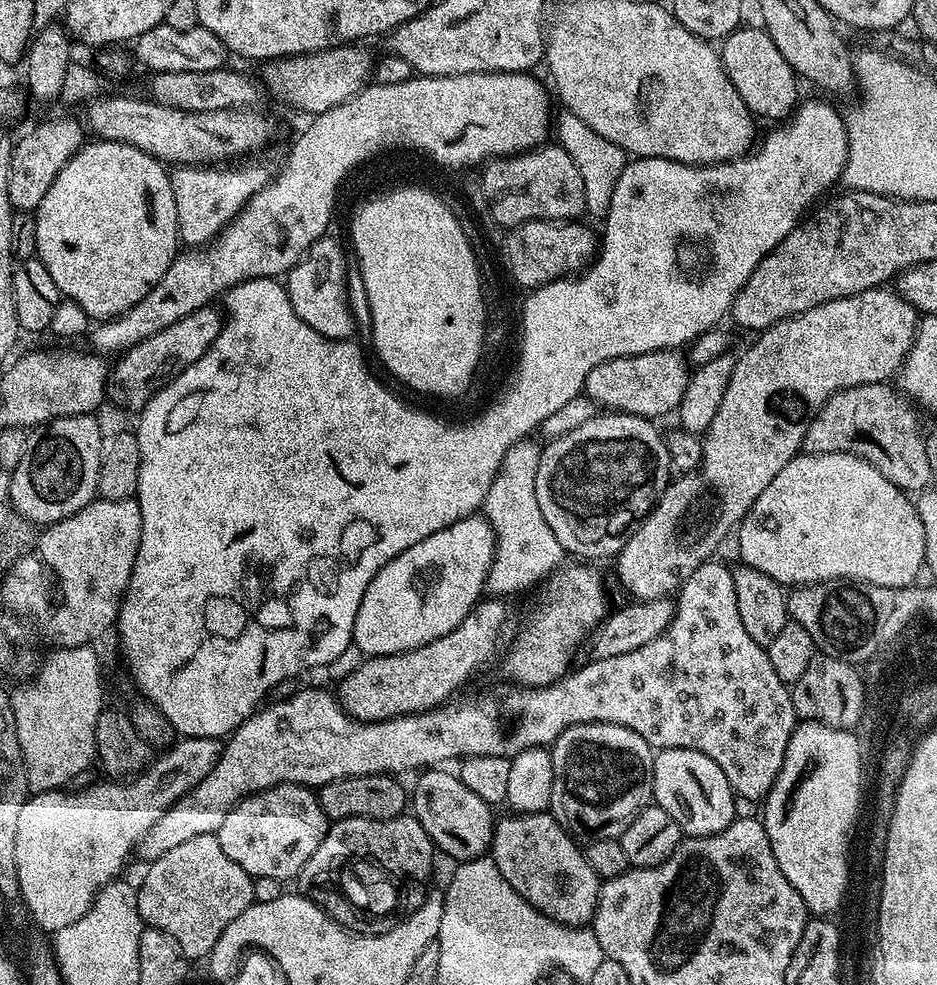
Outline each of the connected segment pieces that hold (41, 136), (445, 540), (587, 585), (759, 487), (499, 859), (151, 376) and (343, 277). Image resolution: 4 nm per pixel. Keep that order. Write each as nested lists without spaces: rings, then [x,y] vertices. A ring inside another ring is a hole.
[[[79,119],[76,120],[44,120],[37,128],[30,129],[21,140],[17,139],[13,143],[6,190],[16,212],[35,210],[42,202],[46,190],[50,190],[50,182],[58,178],[58,170],[62,170],[72,155],[84,147],[86,128]]]
[[[473,514],[464,520],[446,526],[446,530],[438,530],[438,534],[430,534],[430,538],[422,538],[418,546],[410,546],[410,550],[402,550],[366,586],[362,594],[362,606],[358,606],[358,618],[354,618],[352,642],[362,650],[365,657],[385,656],[409,652],[415,648],[426,646],[426,642],[434,642],[434,638],[442,638],[442,634],[450,634],[470,614],[470,610],[480,603],[486,592],[488,571],[492,565],[492,555],[496,552],[496,536],[492,527],[483,515]]]
[[[572,563],[576,564],[561,566],[548,576],[543,585],[545,588],[542,598],[525,618],[524,625],[521,628],[519,625],[503,657],[504,672],[509,676],[505,677],[513,685],[545,688],[547,684],[553,684],[555,680],[567,676],[573,667],[572,659],[575,658],[576,651],[583,646],[584,639],[586,644],[609,615],[608,592],[604,589],[603,578],[592,569],[595,567],[587,563]]]
[[[881,286],[879,288],[871,288],[865,292],[859,292],[853,296],[847,296],[846,298],[831,300],[822,306],[814,306],[802,314],[791,316],[782,322],[771,324],[768,328],[763,329],[757,335],[760,337],[744,353],[739,353],[736,365],[734,366],[734,374],[730,374],[730,382],[726,386],[726,394],[722,397],[722,406],[718,406],[718,414],[714,414],[714,422],[710,422],[707,432],[703,433],[698,470],[677,475],[669,483],[668,487],[660,495],[660,499],[656,501],[651,512],[636,525],[636,532],[628,539],[626,546],[620,551],[620,555],[615,557],[616,576],[620,579],[621,586],[632,595],[629,597],[635,598],[640,602],[643,600],[663,600],[671,597],[679,589],[680,585],[683,584],[684,580],[690,578],[690,574],[694,574],[694,570],[698,570],[698,566],[702,566],[708,560],[713,559],[717,555],[716,551],[719,550],[720,543],[731,532],[733,535],[734,529],[744,519],[744,515],[751,510],[752,504],[758,498],[758,494],[762,494],[762,490],[766,490],[766,486],[770,486],[770,482],[774,482],[778,470],[782,470],[782,466],[790,463],[803,449],[808,427],[812,425],[814,417],[824,409],[824,403],[836,392],[841,392],[854,386],[882,384],[891,381],[899,373],[900,369],[904,366],[904,359],[910,354],[910,346],[916,337],[917,323],[918,313],[916,308],[910,302],[903,300],[899,292],[891,287]]]
[[[551,811],[507,815],[495,821],[490,849],[490,859],[502,870],[502,878],[551,920],[569,928],[591,925],[602,881],[586,862],[577,841],[552,817]]]
[[[215,307],[199,308],[174,322],[174,326],[166,326],[166,330],[158,330],[150,338],[138,342],[133,348],[128,349],[119,357],[117,364],[110,368],[110,400],[121,404],[124,408],[139,410],[145,408],[150,398],[159,388],[165,386],[182,370],[186,370],[218,338],[218,334],[224,329],[224,320],[215,312]]]
[[[325,234],[308,248],[308,255],[286,273],[286,287],[294,314],[318,334],[331,340],[347,340],[356,328],[352,304],[348,301],[348,260],[336,240]]]

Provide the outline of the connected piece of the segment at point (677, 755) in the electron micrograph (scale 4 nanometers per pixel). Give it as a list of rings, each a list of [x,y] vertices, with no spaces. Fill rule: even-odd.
[[[662,748],[652,757],[652,798],[655,807],[666,810],[674,822],[678,822],[685,837],[709,836],[726,830],[737,819],[736,801],[726,774],[714,762],[698,750]]]

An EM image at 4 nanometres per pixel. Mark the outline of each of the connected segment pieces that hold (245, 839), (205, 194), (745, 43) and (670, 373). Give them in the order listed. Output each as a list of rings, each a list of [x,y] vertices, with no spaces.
[[[280,784],[276,788],[267,788],[264,792],[254,792],[251,796],[245,796],[239,804],[235,804],[226,814],[222,826],[214,835],[226,850],[229,858],[234,858],[242,870],[255,878],[278,878],[285,882],[295,881],[300,871],[310,862],[310,854],[318,850],[318,842],[326,838],[330,821],[328,815],[322,810],[319,795],[313,789],[304,787],[303,784]]]
[[[248,158],[231,166],[176,166],[171,169],[174,206],[178,210],[179,243],[184,246],[207,246],[268,185],[270,171],[264,164]]]
[[[763,27],[737,28],[724,37],[718,51],[730,82],[734,82],[734,90],[742,94],[742,102],[746,102],[752,113],[757,117],[765,116],[768,120],[776,120],[772,122],[783,122],[792,115],[798,103],[796,97],[798,77],[793,72],[790,62],[782,58],[778,46],[774,46],[774,42]]]
[[[663,348],[657,352],[614,358],[602,362],[602,366],[594,366],[584,383],[583,395],[612,414],[657,418],[679,409],[689,375],[689,361],[679,351]]]

